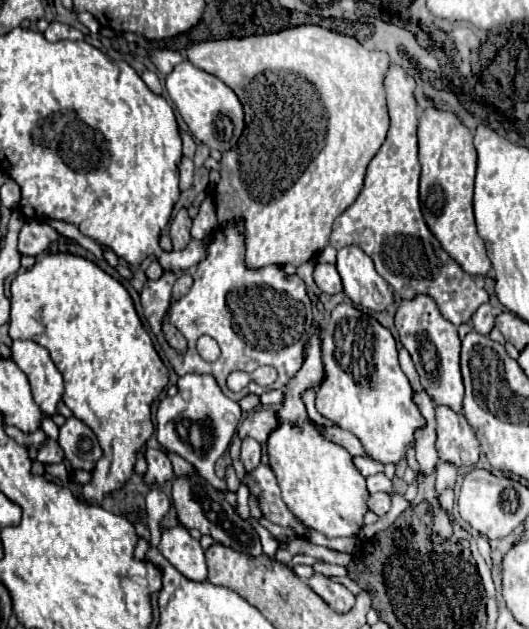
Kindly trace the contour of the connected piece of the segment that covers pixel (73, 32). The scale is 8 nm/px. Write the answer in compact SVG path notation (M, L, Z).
M57 21L49 23L49 27L47 27L47 31L45 31L43 35L45 35L45 39L51 41L51 43L53 43L53 41L61 41L61 39L71 39L71 41L83 39L83 33L81 33L81 31L69 27L69 25L65 25L65 23L57 23Z

